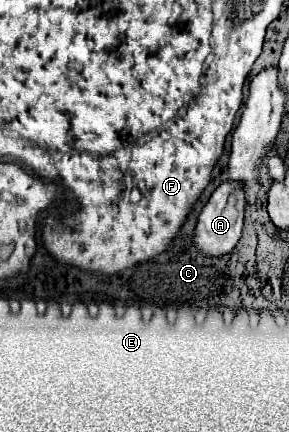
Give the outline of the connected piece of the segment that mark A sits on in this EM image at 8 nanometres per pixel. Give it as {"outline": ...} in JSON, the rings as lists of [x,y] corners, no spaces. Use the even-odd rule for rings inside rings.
{"outline":[[[225,180],[223,184],[219,184],[215,188],[215,192],[211,194],[211,198],[207,200],[203,212],[199,214],[199,222],[197,222],[195,238],[193,238],[195,246],[205,256],[211,256],[211,258],[217,258],[217,256],[223,256],[223,254],[231,252],[235,248],[235,244],[239,242],[239,238],[241,238],[245,206],[247,206],[247,200],[245,200],[243,184],[233,182],[233,180]]]}

